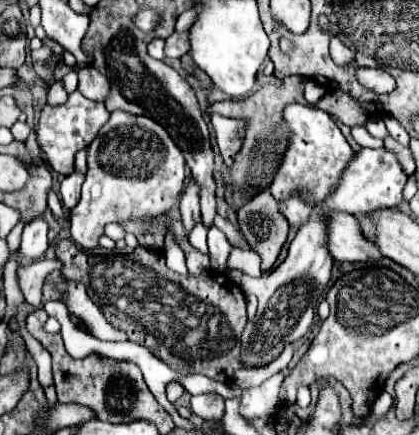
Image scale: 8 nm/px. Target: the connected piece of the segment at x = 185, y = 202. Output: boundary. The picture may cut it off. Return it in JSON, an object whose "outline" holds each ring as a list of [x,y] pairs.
{"outline":[[[190,180],[182,192],[180,198],[180,212],[182,212],[182,226],[184,230],[190,234],[190,230],[202,222],[200,216],[200,200],[198,200],[198,186],[194,184],[194,180]]]}

